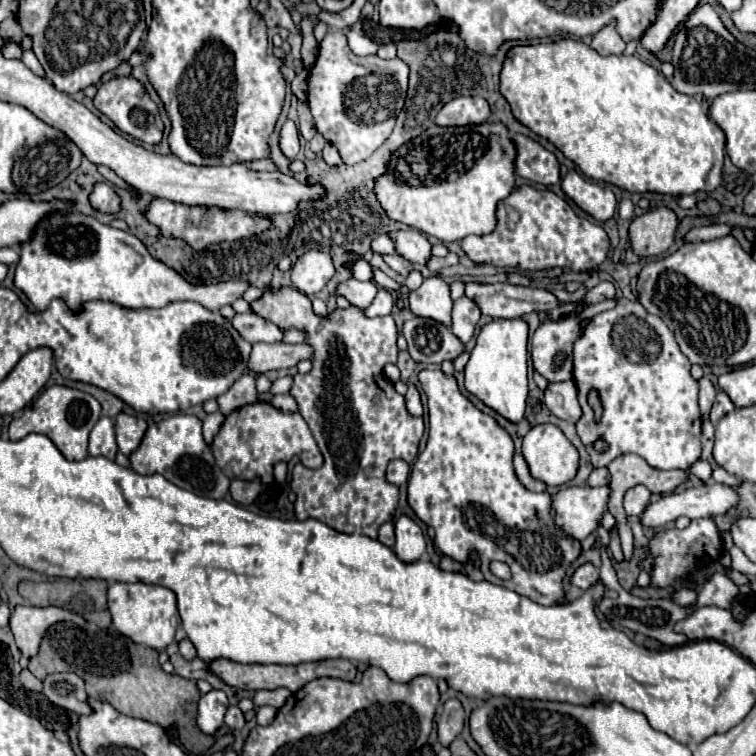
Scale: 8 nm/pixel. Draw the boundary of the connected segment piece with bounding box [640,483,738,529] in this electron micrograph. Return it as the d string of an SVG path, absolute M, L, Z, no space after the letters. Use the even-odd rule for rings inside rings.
M706 483L702 487L690 487L690 489L682 489L682 491L674 491L672 495L664 495L654 503L648 503L646 509L640 515L640 523L644 527L654 527L654 529L662 529L668 523L674 523L680 515L688 517L688 519L698 519L698 517L714 517L720 513L726 513L730 507L734 507L738 501L736 491L728 485L720 485L720 483Z

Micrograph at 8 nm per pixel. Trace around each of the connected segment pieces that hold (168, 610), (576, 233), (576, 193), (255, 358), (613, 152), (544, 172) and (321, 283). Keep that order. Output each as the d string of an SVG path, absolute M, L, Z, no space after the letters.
M110 583L108 587L108 609L112 615L114 627L140 645L152 649L164 649L174 641L176 625L176 595L162 585L148 583Z
M532 185L514 189L506 199L498 203L496 219L498 223L492 233L468 235L460 243L464 253L476 263L508 265L530 271L558 267L589 272L606 259L610 249L606 231L600 225L578 217L572 207L550 189L536 189Z
M576 171L562 177L562 191L588 215L604 223L612 219L616 211L616 197L608 185L586 181Z
M254 343L248 359L248 371L266 373L270 369L294 367L302 359L310 359L312 349L306 343L288 345L288 343Z
M576 39L516 45L506 53L500 71L500 93L524 127L556 145L594 181L606 181L632 193L656 191L666 195L712 191L722 183L724 133L702 109L702 96L678 93L662 73L634 55L602 57Z
M512 135L512 143L516 147L516 175L542 185L560 183L558 161L550 151L524 135Z
M316 249L306 251L294 265L292 265L292 285L306 293L308 297L316 295L326 287L326 283L334 277L332 259L326 253Z

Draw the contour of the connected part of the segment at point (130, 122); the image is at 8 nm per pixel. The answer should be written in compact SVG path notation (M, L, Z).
M112 77L110 81L102 83L98 87L98 93L94 97L94 105L100 113L104 113L122 133L140 139L142 143L158 145L164 135L164 123L158 115L158 105L150 99L148 91L142 87L142 83L134 77Z

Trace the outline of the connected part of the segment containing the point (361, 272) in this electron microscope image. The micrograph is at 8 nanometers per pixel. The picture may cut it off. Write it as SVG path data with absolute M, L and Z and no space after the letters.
M352 261L352 263L346 263L344 267L348 267L352 271L352 277L358 279L358 281L370 281L372 279L372 269L366 261Z

